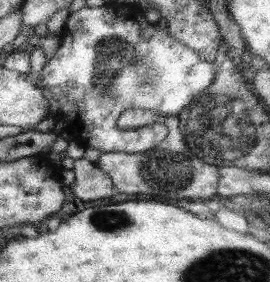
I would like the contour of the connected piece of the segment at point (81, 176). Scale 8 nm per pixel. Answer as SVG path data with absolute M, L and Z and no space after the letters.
M78 159L74 162L75 181L70 185L74 195L83 201L113 197L117 187L113 179L96 162Z

